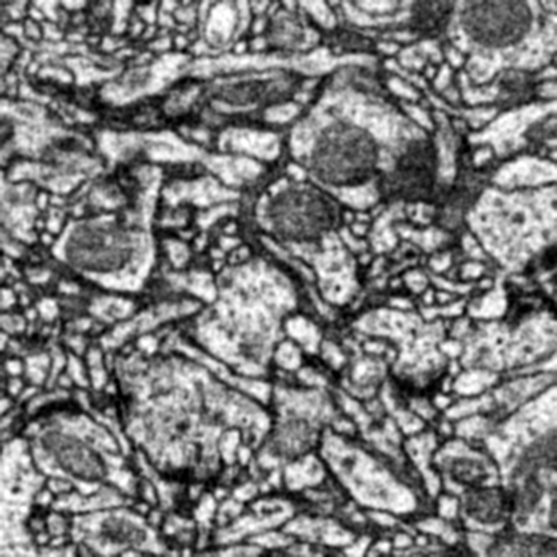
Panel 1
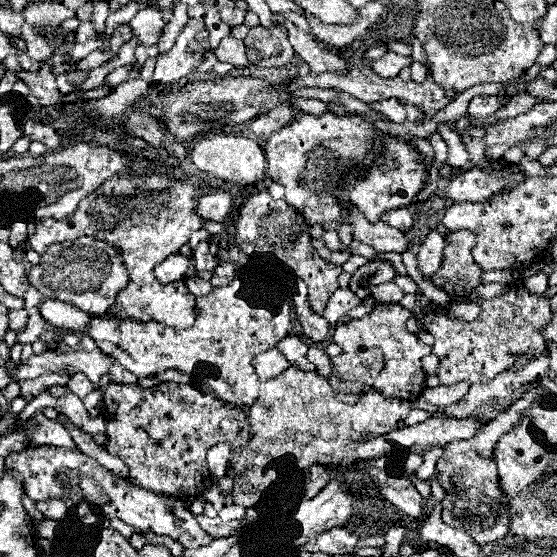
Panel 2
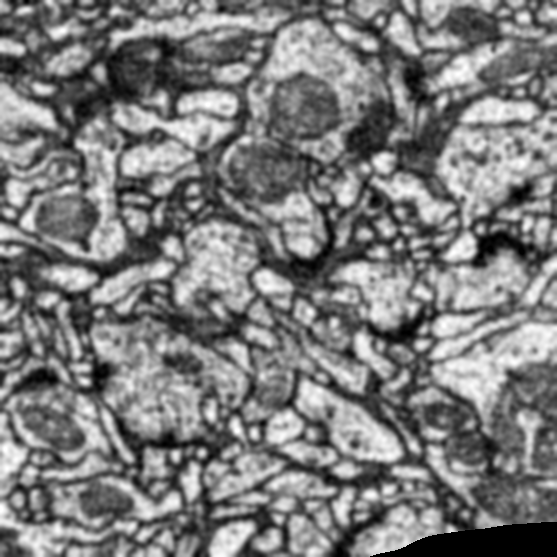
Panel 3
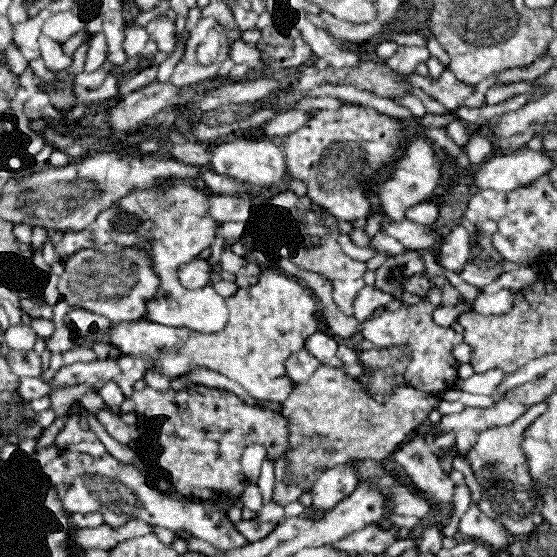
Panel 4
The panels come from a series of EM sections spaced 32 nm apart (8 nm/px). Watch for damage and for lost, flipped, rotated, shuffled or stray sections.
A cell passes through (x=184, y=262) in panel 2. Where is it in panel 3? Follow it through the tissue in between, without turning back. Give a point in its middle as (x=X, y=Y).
(x=137, y=219)

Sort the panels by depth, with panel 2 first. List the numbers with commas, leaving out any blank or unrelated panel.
2, 4, 1, 3

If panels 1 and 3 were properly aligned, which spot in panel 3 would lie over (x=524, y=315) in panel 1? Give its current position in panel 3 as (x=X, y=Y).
(x=493, y=255)

